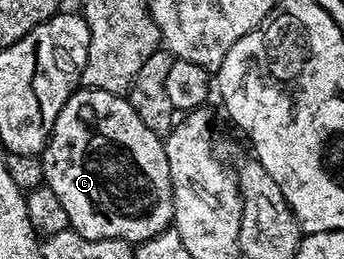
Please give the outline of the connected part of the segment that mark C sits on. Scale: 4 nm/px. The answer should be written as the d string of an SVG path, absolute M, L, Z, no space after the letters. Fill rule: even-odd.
M85 87L73 92L71 98L66 102L66 106L62 106L62 110L54 122L52 135L48 138L48 144L44 148L42 159L44 162L44 184L50 190L54 190L54 194L58 194L58 202L62 202L62 207L66 209L71 231L78 233L79 236L99 241L120 242L118 240L132 240L131 242L139 242L154 238L173 223L172 179L170 178L170 162L166 162L164 140L157 136L155 132L151 132L146 126L146 122L142 122L142 118L138 118L138 110L134 110L131 102L119 92L107 92L106 90Z

